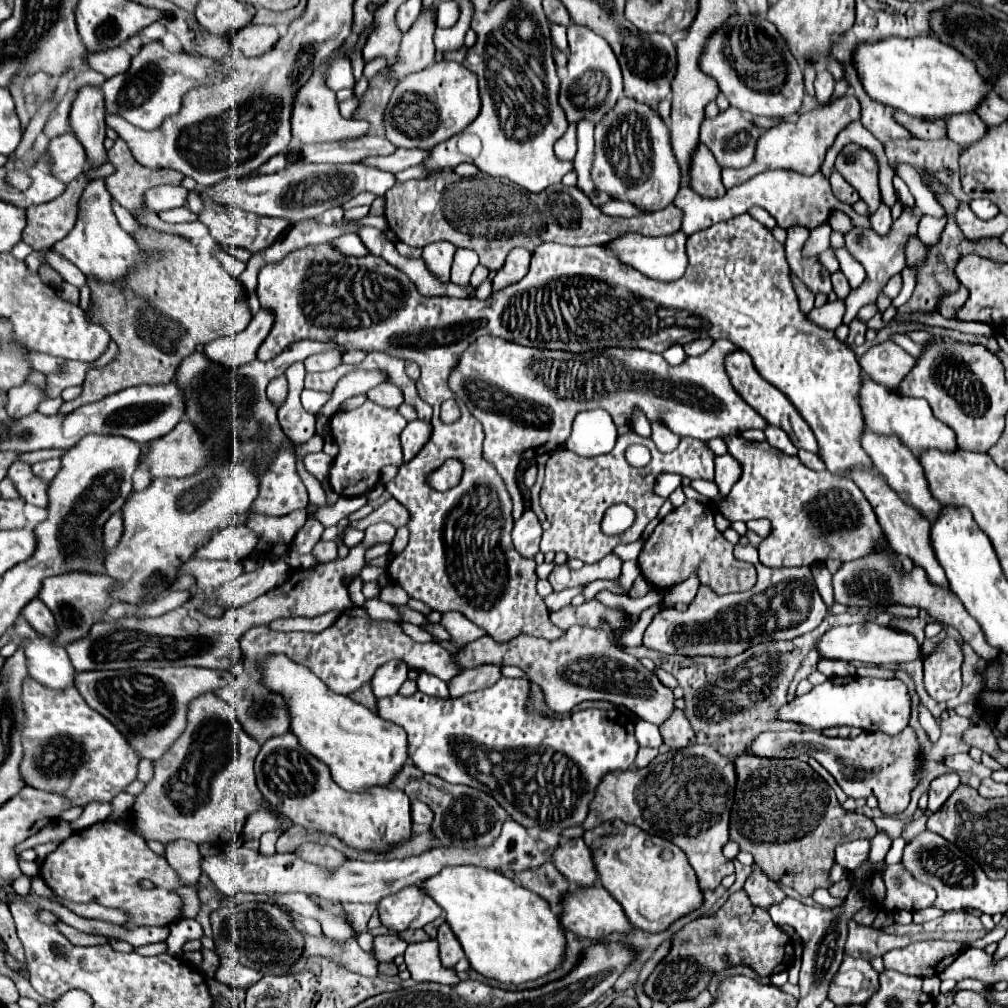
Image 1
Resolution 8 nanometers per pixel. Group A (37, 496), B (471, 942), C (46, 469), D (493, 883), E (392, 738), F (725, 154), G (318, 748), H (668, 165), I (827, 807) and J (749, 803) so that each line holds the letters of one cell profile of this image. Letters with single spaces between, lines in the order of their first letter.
A
B D
C
E G
F
H
I J

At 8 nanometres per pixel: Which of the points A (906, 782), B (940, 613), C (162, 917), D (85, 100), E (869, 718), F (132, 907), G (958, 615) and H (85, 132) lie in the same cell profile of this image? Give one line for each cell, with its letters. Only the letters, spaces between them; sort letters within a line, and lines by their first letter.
A
B G
C F
D H
E

